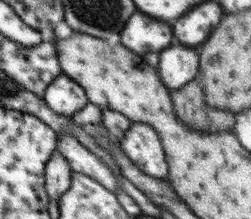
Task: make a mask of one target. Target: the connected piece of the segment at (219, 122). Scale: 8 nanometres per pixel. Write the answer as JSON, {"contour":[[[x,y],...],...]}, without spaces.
{"contour":[[[192,80],[186,87],[171,93],[175,105],[175,113],[188,127],[197,131],[218,132],[234,126],[234,114],[216,110],[206,104],[200,82]]]}

